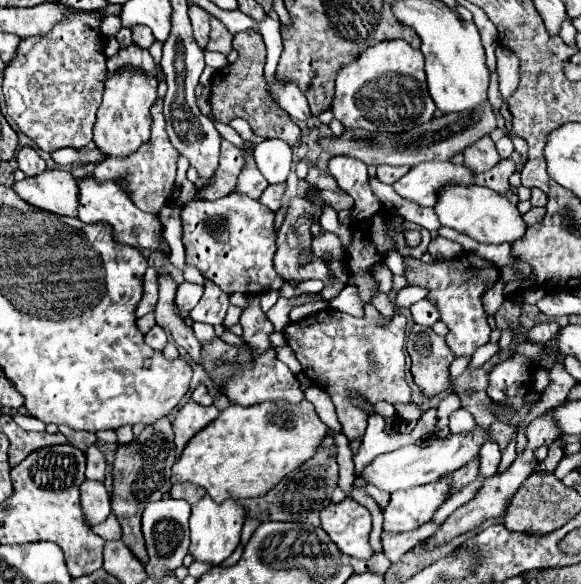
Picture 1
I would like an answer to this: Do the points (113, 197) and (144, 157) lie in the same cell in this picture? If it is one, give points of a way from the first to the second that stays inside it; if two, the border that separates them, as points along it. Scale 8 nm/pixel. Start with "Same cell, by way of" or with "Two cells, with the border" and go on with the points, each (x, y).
Two cells, with the border (126, 190), (129, 193), (131, 200), (135, 203), (135, 206), (140, 208), (140, 211), (149, 212), (149, 214), (152, 215), (158, 215)

